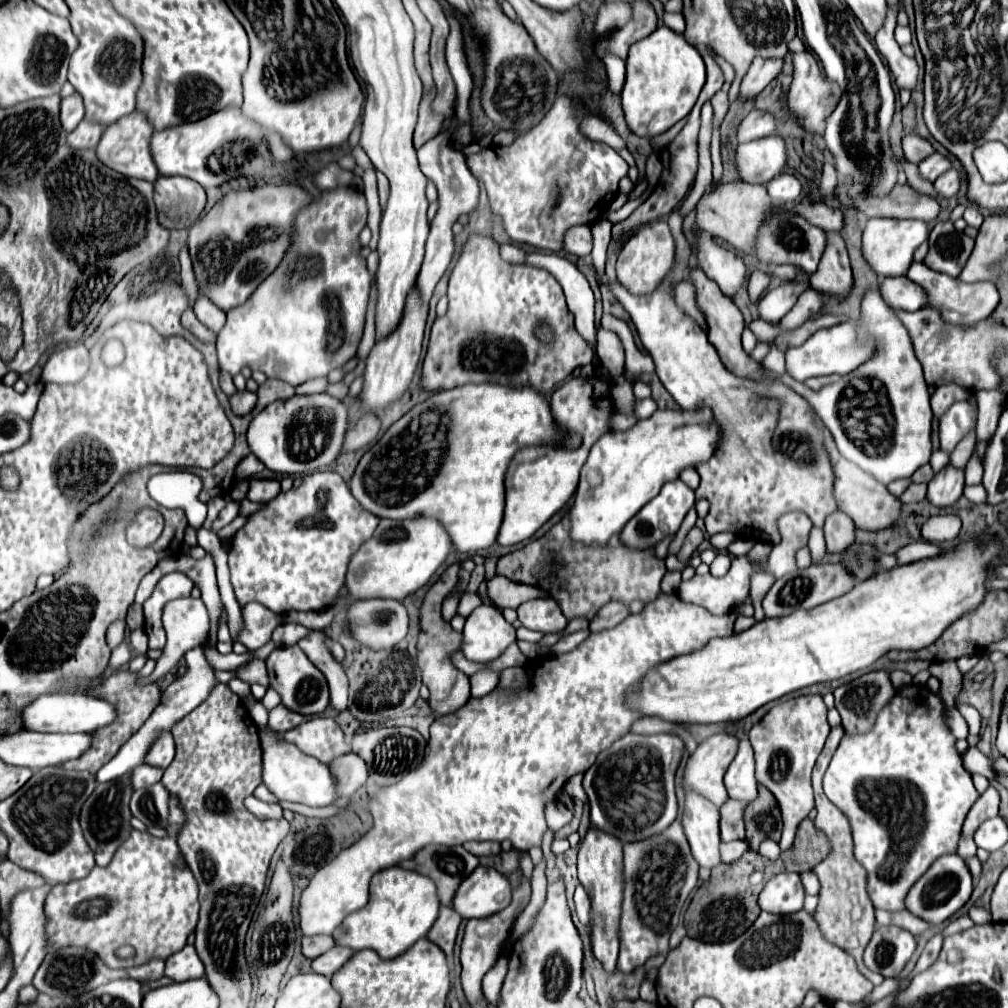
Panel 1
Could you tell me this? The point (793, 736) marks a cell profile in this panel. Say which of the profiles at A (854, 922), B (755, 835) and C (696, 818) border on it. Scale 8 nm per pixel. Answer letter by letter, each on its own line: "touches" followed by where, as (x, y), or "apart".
A: touches (813, 768)
B: touches (778, 806)
C: apart

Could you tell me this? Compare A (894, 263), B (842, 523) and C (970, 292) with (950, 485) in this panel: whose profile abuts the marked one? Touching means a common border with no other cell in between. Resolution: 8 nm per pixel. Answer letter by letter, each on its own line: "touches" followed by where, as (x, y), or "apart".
A: apart
B: apart
C: apart

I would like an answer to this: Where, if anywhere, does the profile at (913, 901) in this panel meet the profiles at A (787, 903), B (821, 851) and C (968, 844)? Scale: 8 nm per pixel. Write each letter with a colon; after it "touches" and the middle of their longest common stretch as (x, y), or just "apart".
A: apart
B: apart
C: touches (961, 857)

